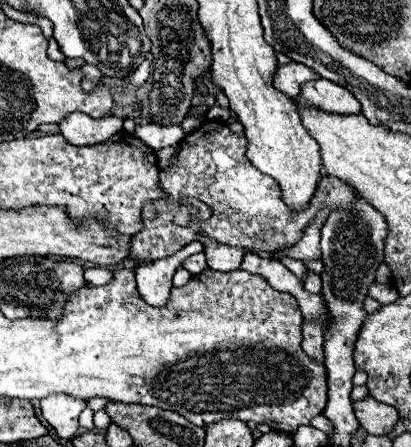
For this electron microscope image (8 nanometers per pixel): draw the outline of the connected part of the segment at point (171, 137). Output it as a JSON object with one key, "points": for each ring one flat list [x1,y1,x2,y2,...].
{"points":[[145,124,145,126,135,128,135,136,139,136,139,140,143,140,149,148,153,148,157,152,165,146,179,144,185,134,179,124,175,128,163,128,159,124]]}

